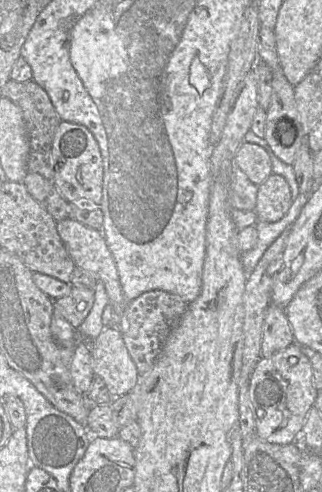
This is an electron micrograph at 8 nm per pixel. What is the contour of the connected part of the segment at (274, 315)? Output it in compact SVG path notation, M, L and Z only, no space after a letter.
M271 304L263 322L261 356L269 358L292 345L294 341L285 308Z

